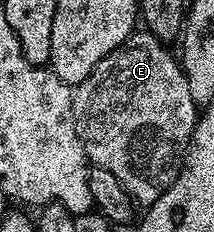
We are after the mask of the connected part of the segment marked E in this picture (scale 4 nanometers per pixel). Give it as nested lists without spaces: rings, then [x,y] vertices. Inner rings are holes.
[[[147,30],[133,31],[81,84],[72,88],[72,113],[84,155],[95,167],[110,170],[137,205],[153,204],[180,173],[184,154],[198,119],[198,105],[191,97],[181,61],[167,52],[165,41]]]

